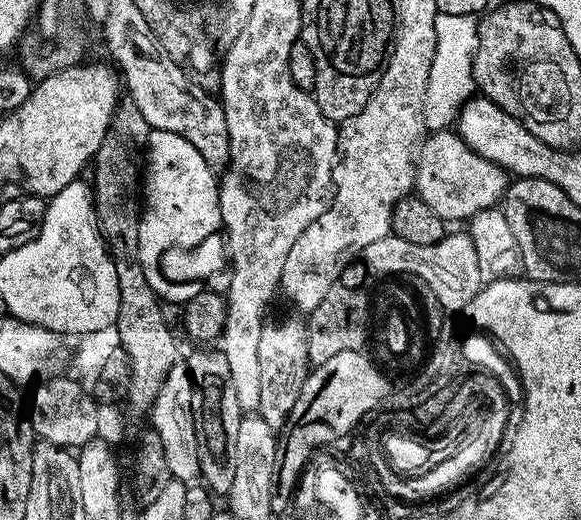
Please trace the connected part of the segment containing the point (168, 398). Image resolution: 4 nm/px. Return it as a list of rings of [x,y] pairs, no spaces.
[[[176,365],[168,373],[156,401],[150,406],[148,418],[153,434],[158,436],[164,449],[164,461],[168,461],[171,480],[187,485],[195,482],[201,476],[200,461],[202,453],[198,450],[194,414],[192,413],[193,383],[190,380],[189,369],[186,365]]]

